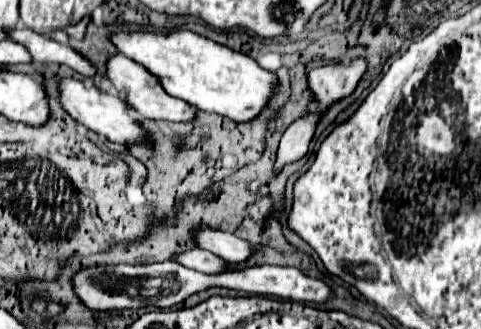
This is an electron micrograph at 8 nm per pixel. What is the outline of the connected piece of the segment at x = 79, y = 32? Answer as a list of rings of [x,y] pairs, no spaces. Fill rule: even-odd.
[[[84,18],[80,24],[76,24],[76,26],[68,26],[66,28],[66,32],[68,32],[68,36],[72,38],[72,40],[84,40],[84,36],[86,36],[86,26],[88,26],[88,22],[90,22],[90,18]]]

